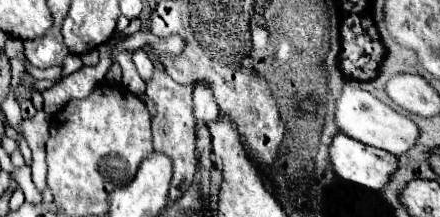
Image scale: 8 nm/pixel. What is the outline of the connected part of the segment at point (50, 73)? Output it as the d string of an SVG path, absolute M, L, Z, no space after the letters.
M27 61L27 73L31 73L35 79L51 79L51 81L59 81L63 67L49 67L49 69L37 69Z

